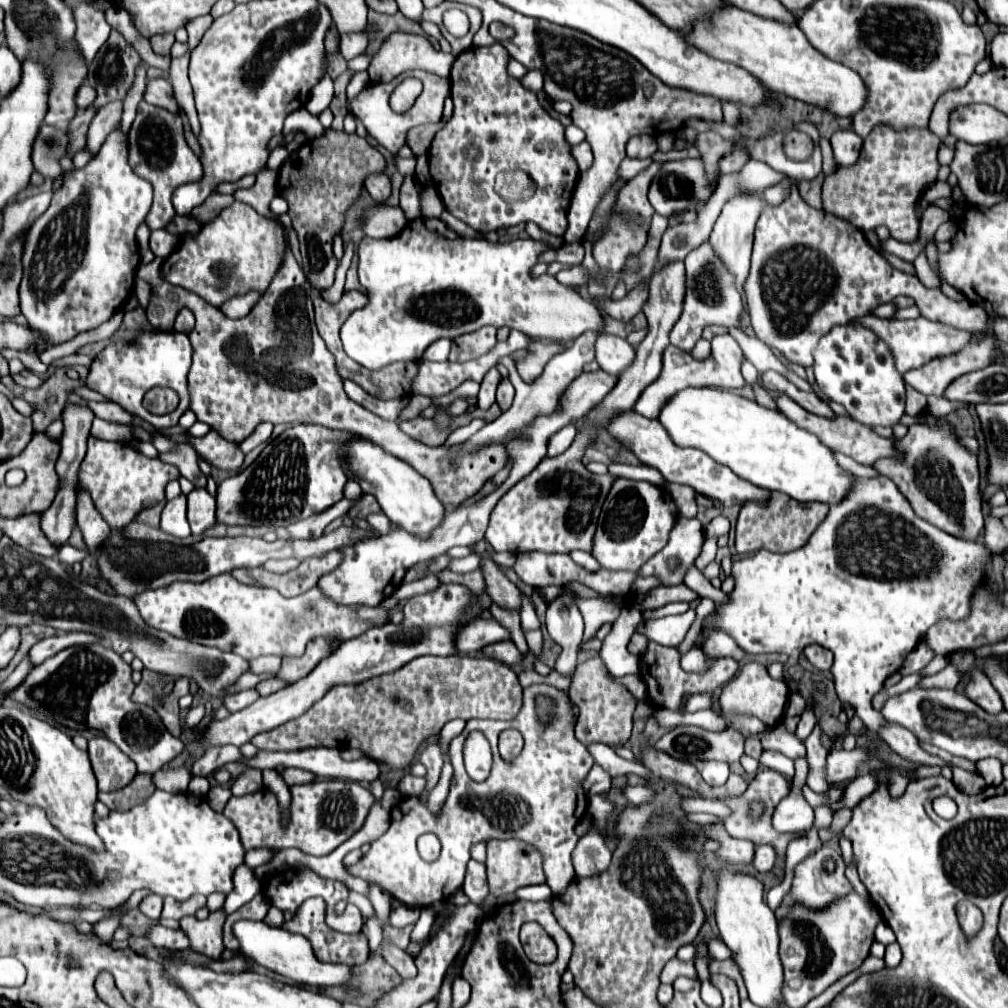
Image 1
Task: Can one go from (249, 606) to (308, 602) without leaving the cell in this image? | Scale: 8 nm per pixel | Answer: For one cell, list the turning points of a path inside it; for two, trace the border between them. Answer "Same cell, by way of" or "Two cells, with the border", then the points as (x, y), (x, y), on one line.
Same cell, by way of (278, 603)

